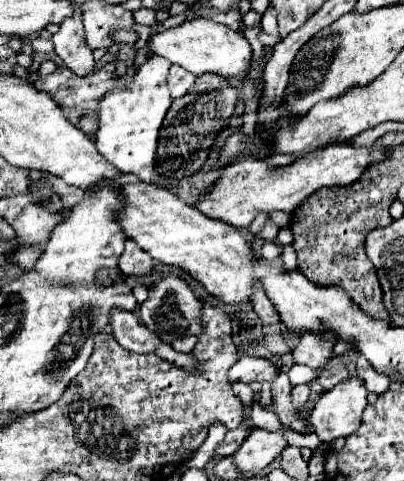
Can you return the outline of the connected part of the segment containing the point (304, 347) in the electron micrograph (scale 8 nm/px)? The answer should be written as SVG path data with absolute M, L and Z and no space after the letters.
M304 333L300 338L298 347L292 353L294 363L302 363L312 369L328 369L334 347L332 333L322 333L320 337L314 333Z

